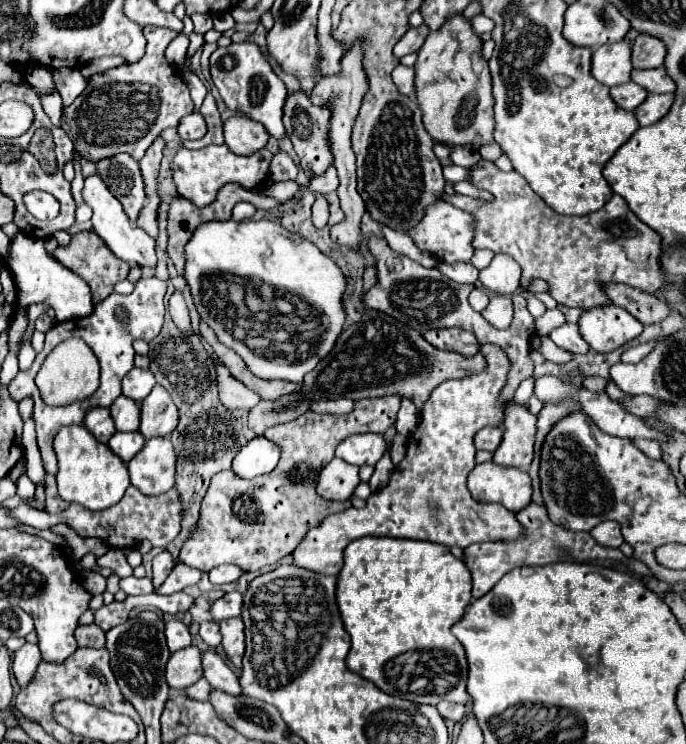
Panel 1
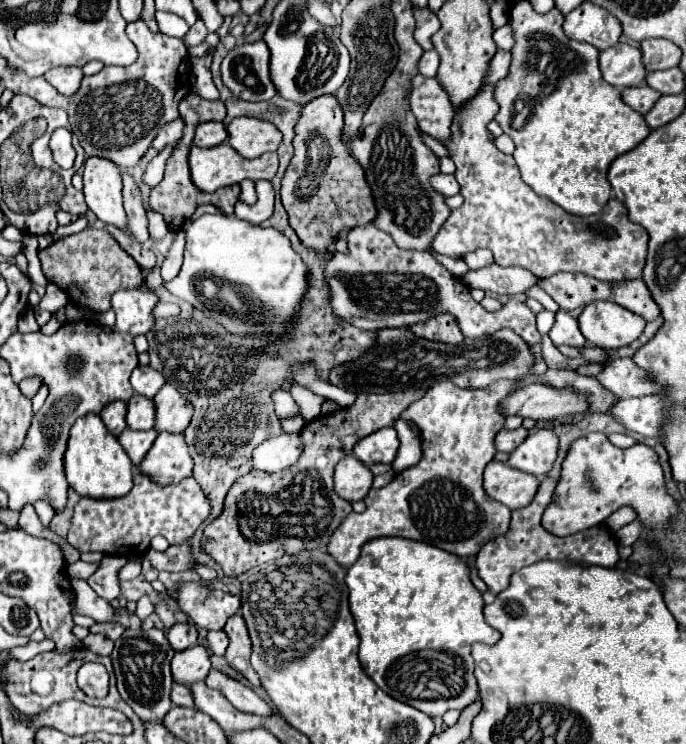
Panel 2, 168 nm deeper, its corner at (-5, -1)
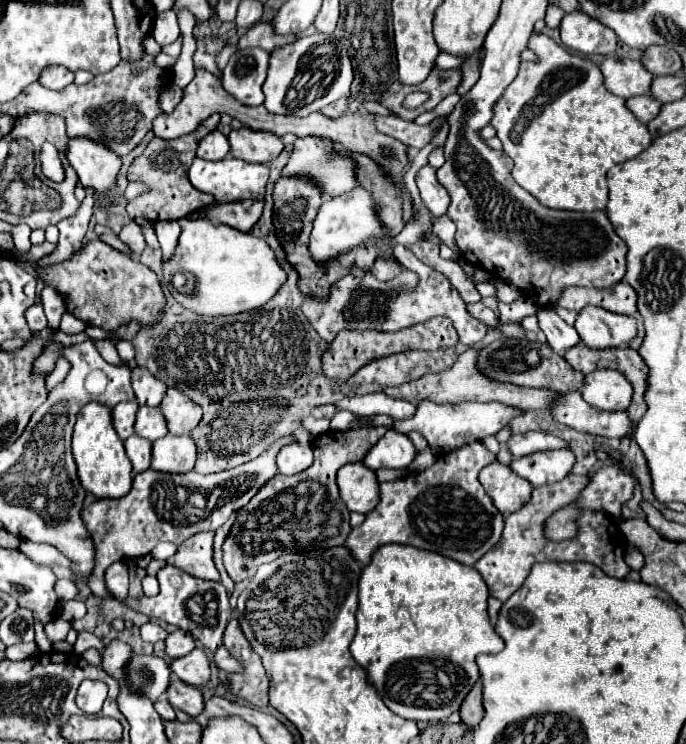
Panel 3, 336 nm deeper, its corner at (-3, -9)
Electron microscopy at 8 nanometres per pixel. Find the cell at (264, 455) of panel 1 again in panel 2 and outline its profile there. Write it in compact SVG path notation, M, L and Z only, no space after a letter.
M282 433L278 437L264 441L262 445L258 445L252 451L254 469L266 471L266 473L282 471L282 469L294 465L298 461L300 453L302 453L300 437L296 433L292 433L292 435Z

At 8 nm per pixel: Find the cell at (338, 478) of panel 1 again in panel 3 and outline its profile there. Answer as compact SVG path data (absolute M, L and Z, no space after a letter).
M348 463L338 471L338 487L346 507L356 513L370 513L380 503L378 479L364 463Z

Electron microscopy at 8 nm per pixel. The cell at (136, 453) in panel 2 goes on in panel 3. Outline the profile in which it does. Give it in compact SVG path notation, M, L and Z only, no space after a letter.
M132 435L124 441L124 447L126 447L126 453L128 453L136 473L146 471L150 467L150 453L152 453L152 443L150 441L144 441L142 437Z

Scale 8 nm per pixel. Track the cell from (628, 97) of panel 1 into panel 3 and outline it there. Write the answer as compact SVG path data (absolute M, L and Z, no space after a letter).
M638 95L638 97L632 97L626 101L628 109L642 121L642 123L648 123L652 121L658 113L660 113L660 107L662 103L658 99L654 99L652 95Z

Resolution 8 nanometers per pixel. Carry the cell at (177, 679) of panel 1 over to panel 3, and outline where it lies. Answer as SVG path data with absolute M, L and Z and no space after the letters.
M194 649L188 655L172 661L172 671L188 685L202 687L210 679L210 659L202 649Z

